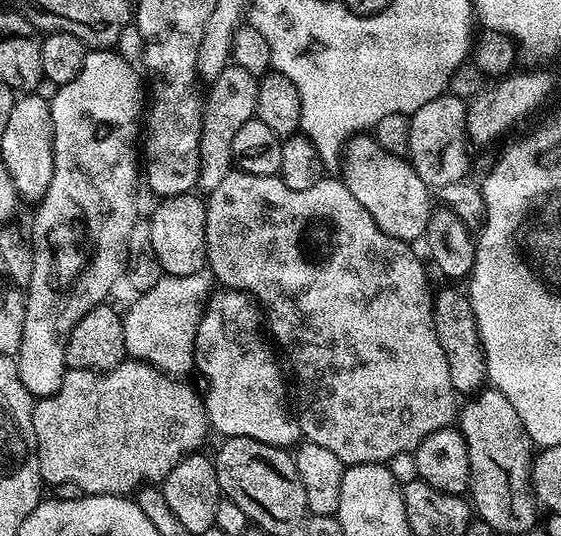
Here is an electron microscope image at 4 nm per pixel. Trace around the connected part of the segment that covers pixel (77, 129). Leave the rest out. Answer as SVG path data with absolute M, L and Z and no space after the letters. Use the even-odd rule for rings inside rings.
M91 50L88 51L85 62L81 62L81 74L73 78L73 82L60 84L54 89L55 97L50 97L51 121L53 122L53 182L49 182L49 190L43 199L38 201L35 212L35 221L31 224L31 236L29 232L29 243L33 252L33 282L25 289L24 306L24 333L22 334L20 348L17 353L17 363L21 382L25 390L31 392L32 397L42 398L53 394L61 386L61 378L66 374L68 367L65 362L65 346L73 326L89 314L89 310L99 307L108 299L107 295L115 288L115 283L124 279L127 271L127 247L129 246L129 233L133 226L141 219L139 204L135 201L135 183L140 183L141 172L135 169L137 164L137 145L141 140L141 117L145 112L145 84L135 73L135 68L127 60L122 60L115 50Z

